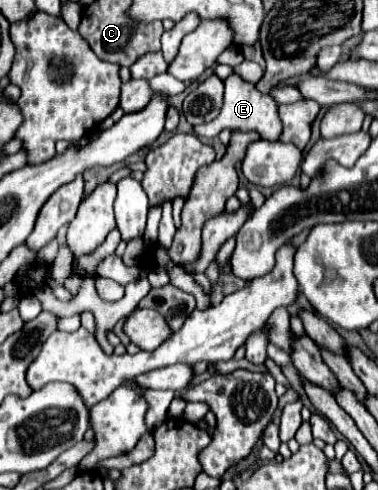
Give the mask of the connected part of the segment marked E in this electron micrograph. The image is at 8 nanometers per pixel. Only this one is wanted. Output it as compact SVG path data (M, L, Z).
M231 74L225 80L225 98L221 114L213 122L197 125L193 130L197 136L205 138L217 138L223 130L229 130L229 132L257 132L263 140L279 140L281 120L277 114L277 102L273 102L267 94L257 92L251 82L245 82L241 76Z

